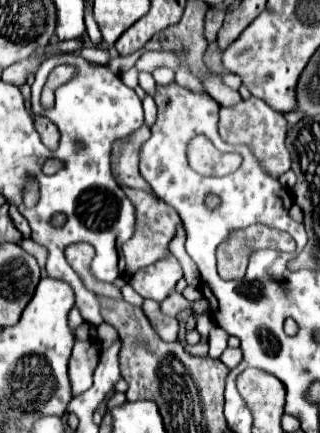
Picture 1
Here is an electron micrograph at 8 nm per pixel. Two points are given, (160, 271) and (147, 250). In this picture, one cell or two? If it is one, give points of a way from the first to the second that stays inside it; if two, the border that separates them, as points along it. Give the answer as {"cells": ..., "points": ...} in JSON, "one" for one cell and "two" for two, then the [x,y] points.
{"cells":"two","points":[[131,275],[146,268],[148,265],[154,264],[157,260],[163,259],[166,253],[169,252]]}

